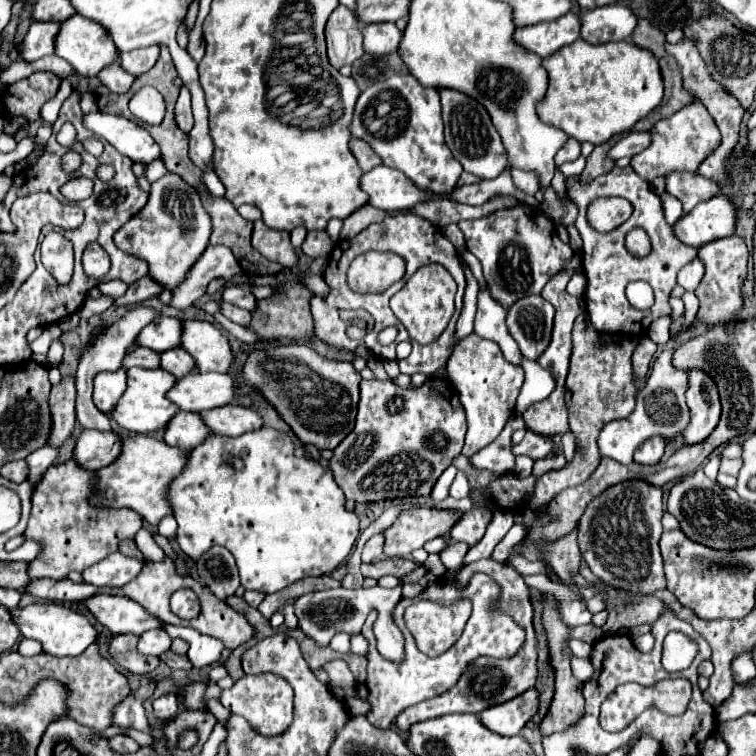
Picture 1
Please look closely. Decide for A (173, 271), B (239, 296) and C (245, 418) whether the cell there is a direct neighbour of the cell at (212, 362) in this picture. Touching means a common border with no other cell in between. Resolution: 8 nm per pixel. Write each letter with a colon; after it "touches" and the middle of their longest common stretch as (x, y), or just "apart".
A: apart
B: apart
C: apart

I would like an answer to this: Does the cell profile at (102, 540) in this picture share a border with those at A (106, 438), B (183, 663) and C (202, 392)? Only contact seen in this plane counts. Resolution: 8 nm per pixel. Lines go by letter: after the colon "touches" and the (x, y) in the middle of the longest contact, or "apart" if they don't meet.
A: touches (82, 466)
B: apart
C: apart

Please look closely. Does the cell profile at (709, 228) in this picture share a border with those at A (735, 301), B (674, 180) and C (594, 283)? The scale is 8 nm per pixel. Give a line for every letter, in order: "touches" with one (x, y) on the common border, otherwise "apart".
A: touches (716, 239)
B: touches (702, 201)
C: touches (681, 241)

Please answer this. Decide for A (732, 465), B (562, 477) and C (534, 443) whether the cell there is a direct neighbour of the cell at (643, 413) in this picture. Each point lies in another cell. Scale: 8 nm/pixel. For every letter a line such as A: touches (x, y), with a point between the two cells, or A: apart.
A: apart
B: touches (615, 419)
C: apart

